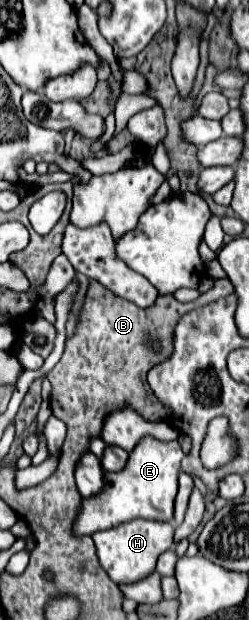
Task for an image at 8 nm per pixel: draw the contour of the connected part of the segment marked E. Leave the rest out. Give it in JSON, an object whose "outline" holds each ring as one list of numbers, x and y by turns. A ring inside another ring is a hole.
{"outline":[[152,436,142,438,142,442,138,442,134,450,128,454,126,466,120,472,104,472,104,488,90,498,82,498,80,510,72,524,72,534,94,534,98,530,106,530,132,518,170,522,174,514,174,498,178,492,178,472,182,458,184,454,176,440,160,442]]}

